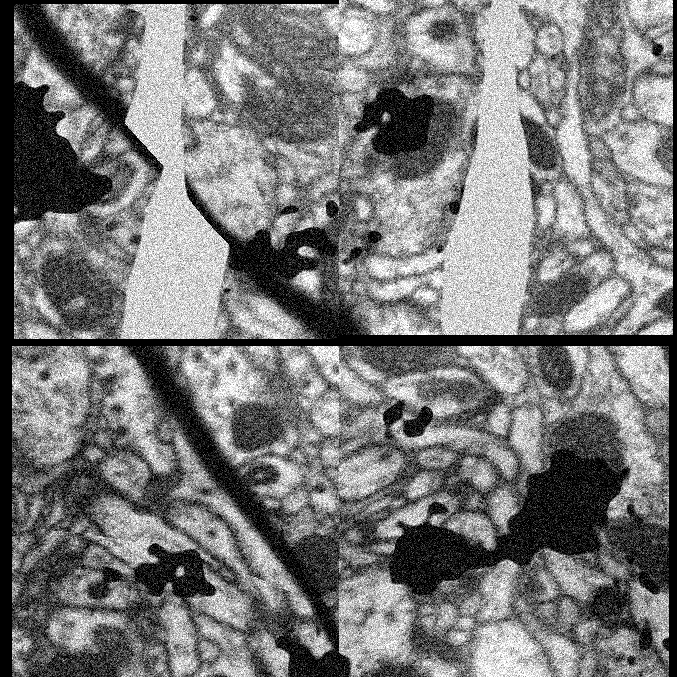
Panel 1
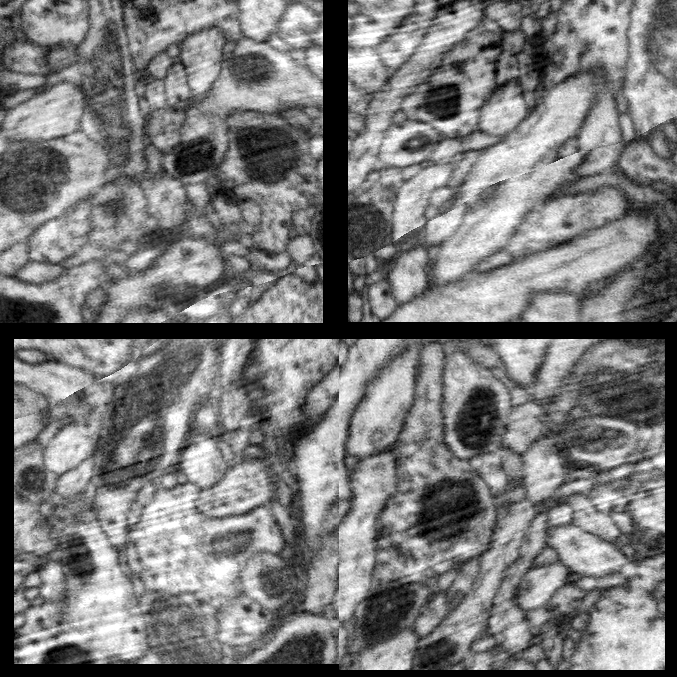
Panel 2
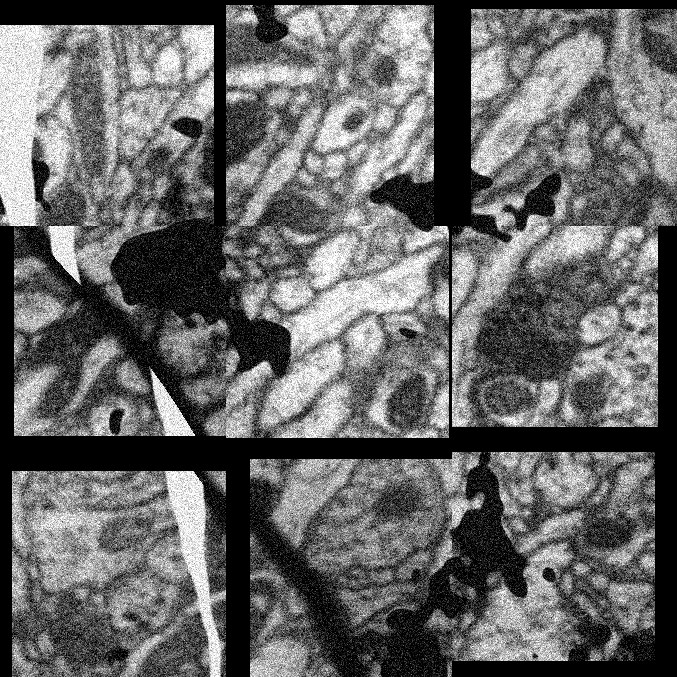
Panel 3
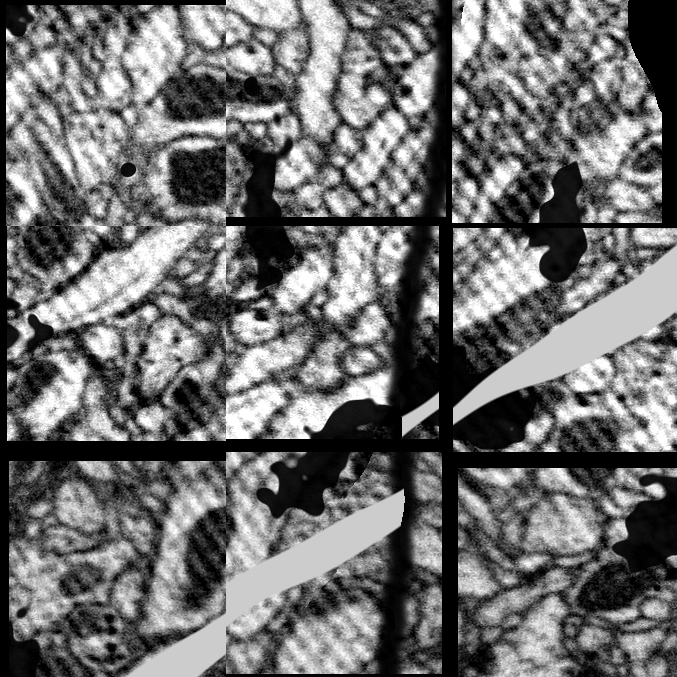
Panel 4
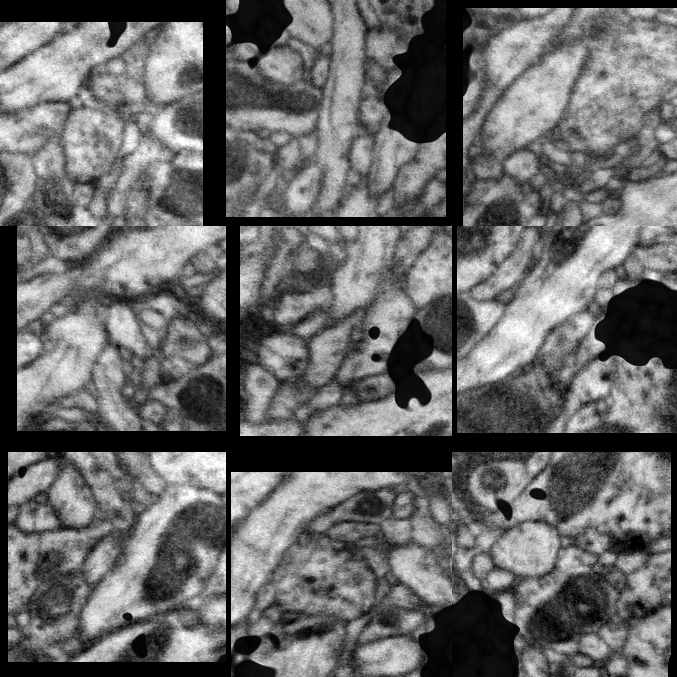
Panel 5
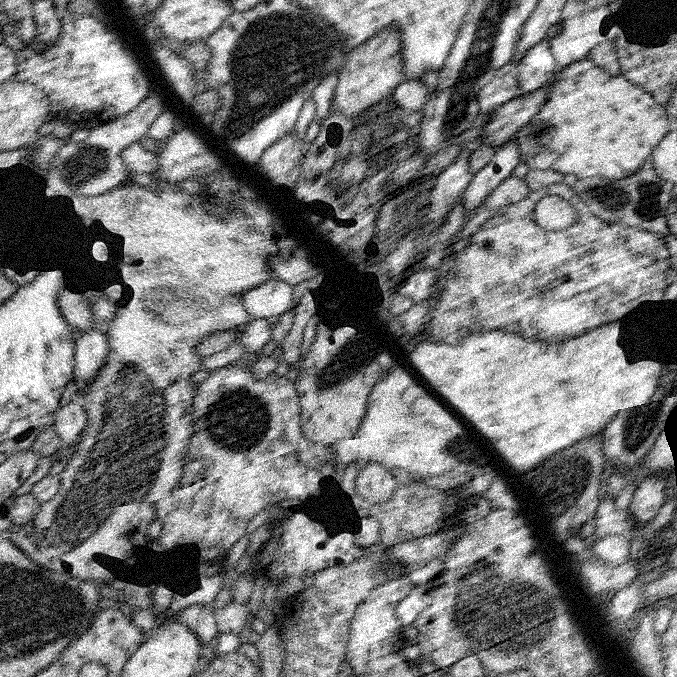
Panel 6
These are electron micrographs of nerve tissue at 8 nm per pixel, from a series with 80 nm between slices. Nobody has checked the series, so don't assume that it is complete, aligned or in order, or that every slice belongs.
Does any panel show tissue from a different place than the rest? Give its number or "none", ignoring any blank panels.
6

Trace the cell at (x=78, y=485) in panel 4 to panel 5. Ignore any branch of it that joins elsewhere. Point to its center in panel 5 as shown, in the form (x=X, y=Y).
(x=69, y=494)

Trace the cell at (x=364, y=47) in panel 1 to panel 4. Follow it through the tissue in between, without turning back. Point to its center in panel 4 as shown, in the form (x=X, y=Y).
(x=251, y=58)

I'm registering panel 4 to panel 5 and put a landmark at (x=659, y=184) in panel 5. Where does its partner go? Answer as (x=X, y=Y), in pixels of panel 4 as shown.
(x=600, y=115)

